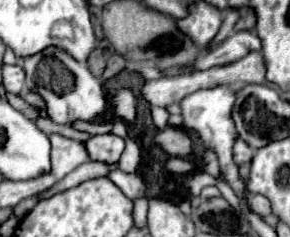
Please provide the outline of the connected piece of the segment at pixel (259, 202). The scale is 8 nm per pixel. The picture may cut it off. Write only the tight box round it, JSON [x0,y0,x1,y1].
[249,193,271,217]

